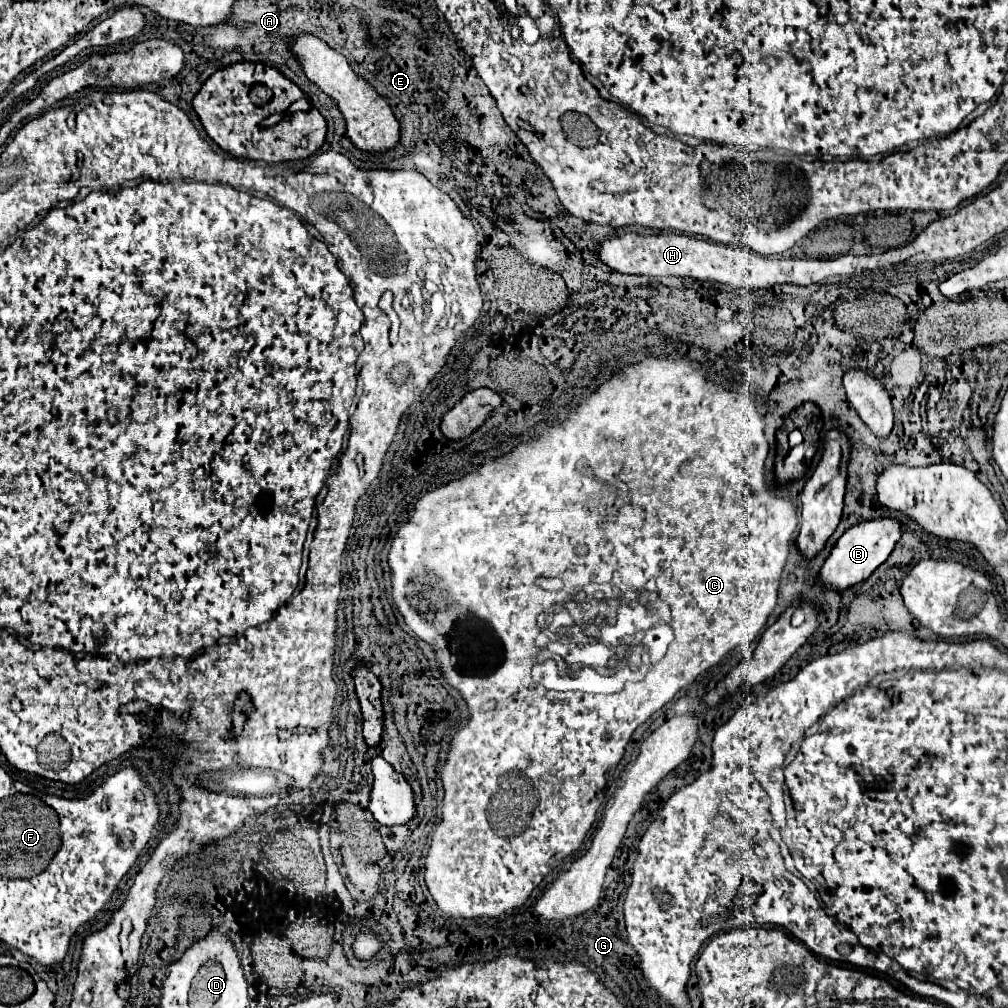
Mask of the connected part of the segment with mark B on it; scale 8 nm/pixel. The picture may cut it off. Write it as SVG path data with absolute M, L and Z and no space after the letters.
M874 518L848 528L832 548L828 560L824 562L820 570L820 580L836 590L844 590L866 580L882 562L886 562L900 536L902 536L902 522L894 518Z

